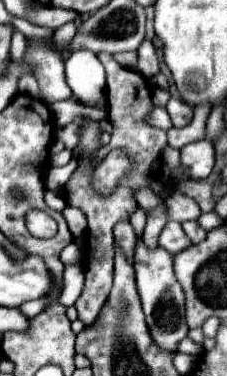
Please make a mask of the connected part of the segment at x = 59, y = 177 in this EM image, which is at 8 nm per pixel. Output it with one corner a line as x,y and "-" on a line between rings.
73,157
66,166
60,166
60,168
52,166
52,168
48,168
46,174
44,174
44,184
46,184
50,190
62,190
64,184
66,184
66,180
70,178
70,174
74,172
74,168
77,168
77,166
78,161

